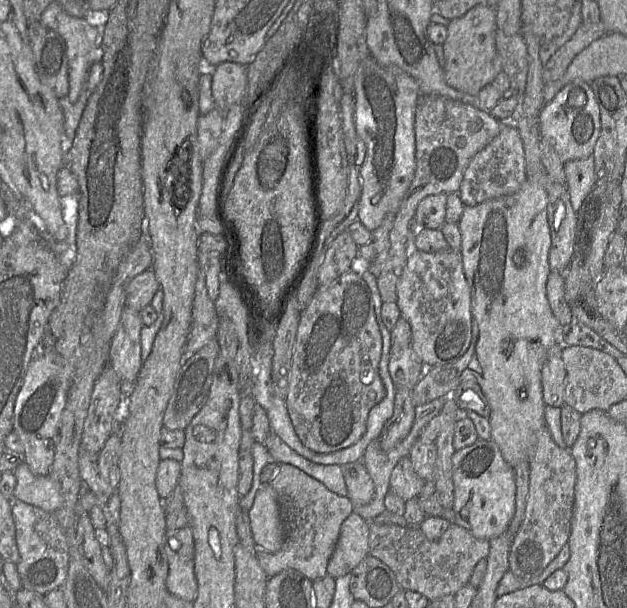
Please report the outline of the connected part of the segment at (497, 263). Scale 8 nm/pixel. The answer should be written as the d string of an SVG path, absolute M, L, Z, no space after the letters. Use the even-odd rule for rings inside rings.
M527 179L522 188L513 195L503 196L496 199L484 201L475 206L465 206L461 219L458 223L462 240L461 256L463 262L464 274L471 290L471 312L472 312L472 340L468 350L462 357L453 363L438 365L426 368L423 376L412 390L412 400L414 406L429 403L437 398L447 398L459 385L461 380L466 377L474 377L481 387L488 404L490 406L490 430L491 440L493 440L500 449L504 460L514 467L518 462L528 460L530 450L535 442L535 434L545 425L541 370L547 358L548 350L557 343L560 343L563 328L553 315L546 296L546 284L551 272L549 265L549 251L551 248L551 233L547 217L548 195L546 191L536 183Z

